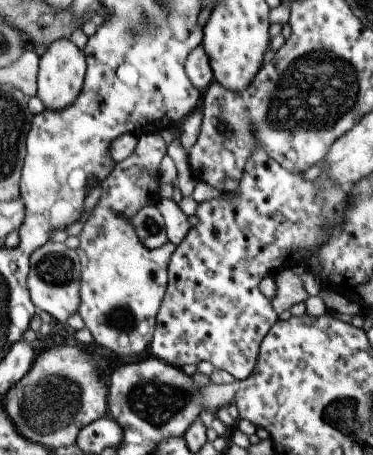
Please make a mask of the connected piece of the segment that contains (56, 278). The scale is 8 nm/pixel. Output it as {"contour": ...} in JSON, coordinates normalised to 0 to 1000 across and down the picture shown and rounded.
{"contour":[[[121,530],[83,554],[78,582],[70,633],[80,664],[99,686],[118,681],[147,705],[172,710],[212,666],[214,587],[201,547],[182,545],[172,532]]]}

